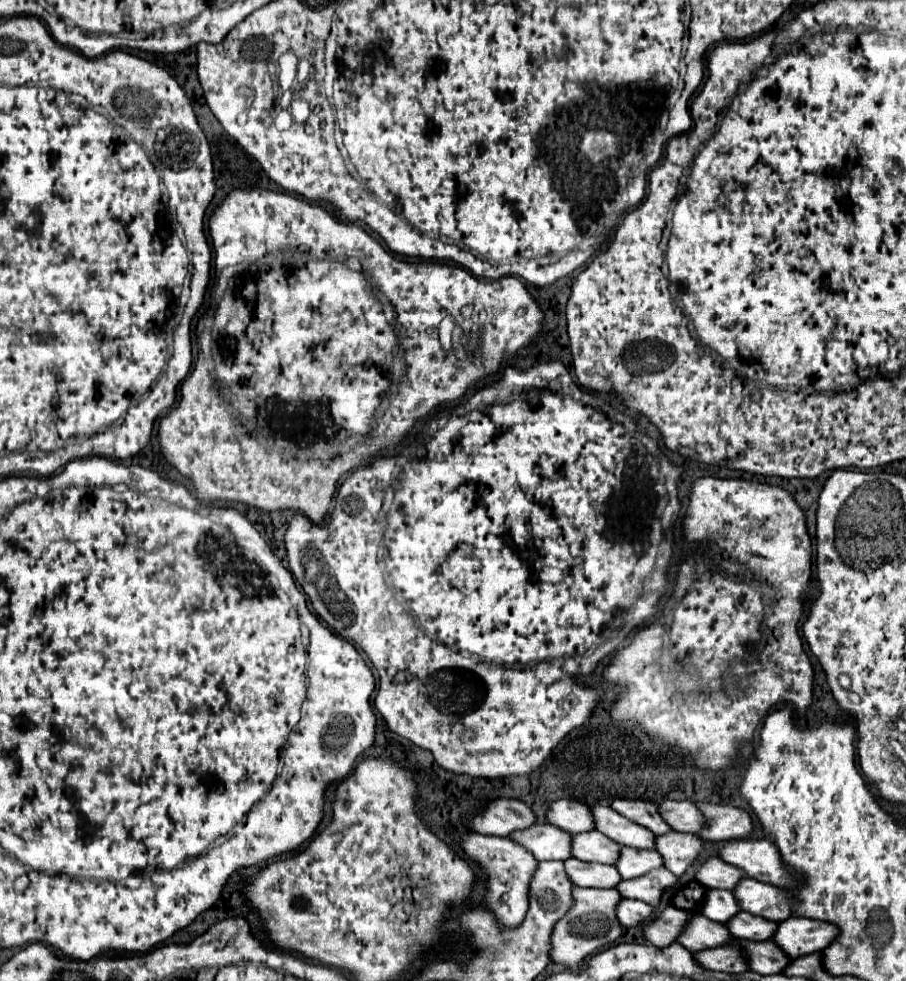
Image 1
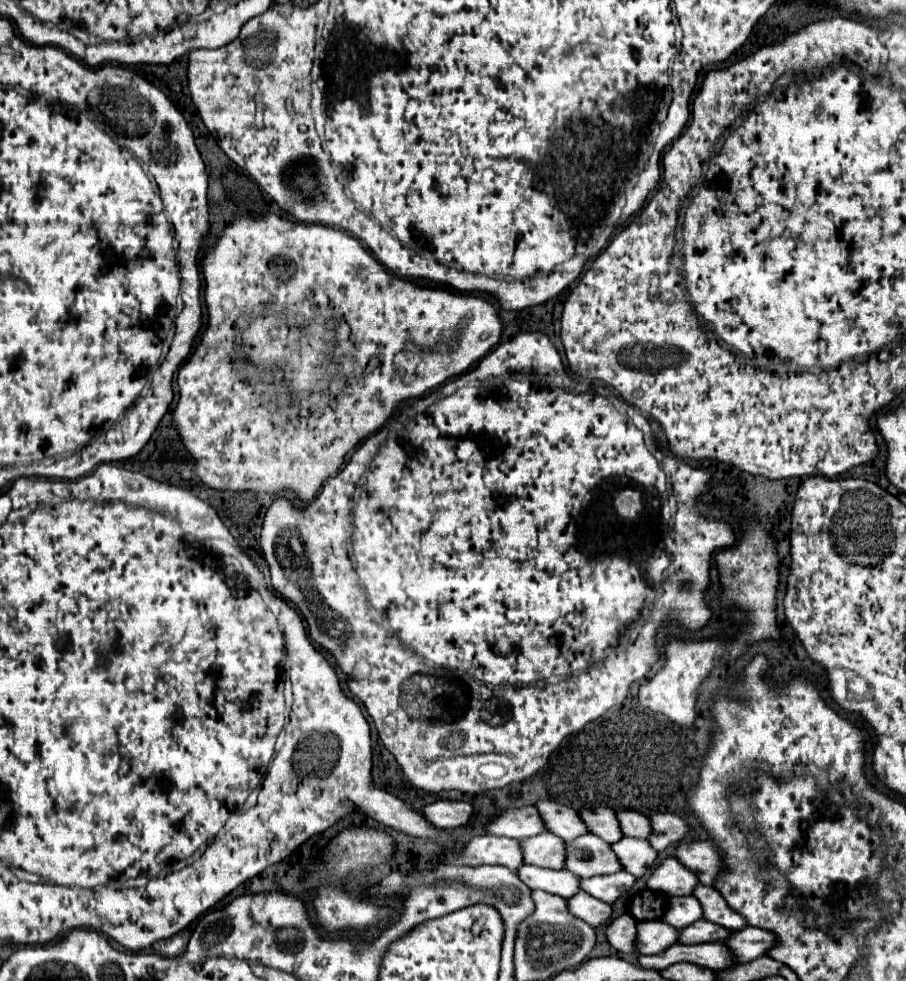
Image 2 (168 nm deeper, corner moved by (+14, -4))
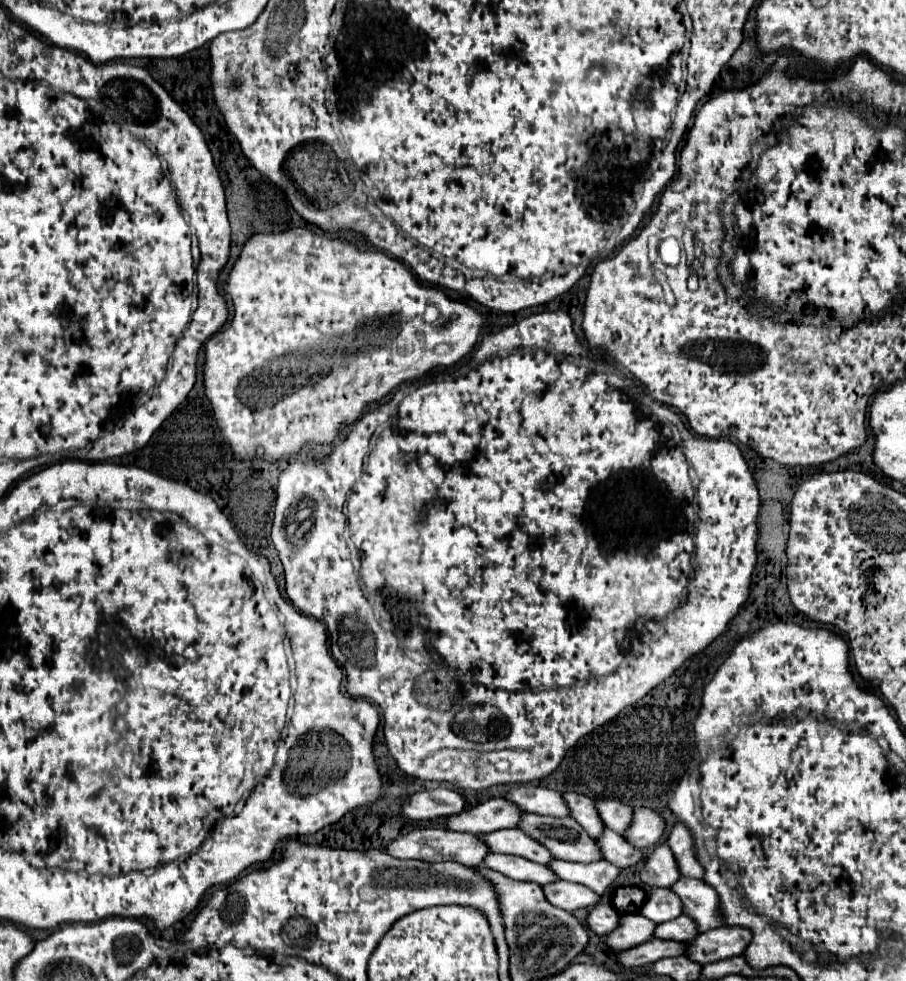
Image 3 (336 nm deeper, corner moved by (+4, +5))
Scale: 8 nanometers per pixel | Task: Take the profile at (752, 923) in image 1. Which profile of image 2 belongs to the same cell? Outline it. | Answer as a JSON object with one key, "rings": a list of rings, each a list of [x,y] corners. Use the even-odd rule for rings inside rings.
{"rings":[[[700,919],[698,923],[692,923],[692,927],[682,929],[680,933],[680,943],[692,945],[692,943],[708,943],[708,941],[724,941],[728,939],[728,935],[732,935],[734,931],[728,931],[726,927],[708,923],[704,919]]]}

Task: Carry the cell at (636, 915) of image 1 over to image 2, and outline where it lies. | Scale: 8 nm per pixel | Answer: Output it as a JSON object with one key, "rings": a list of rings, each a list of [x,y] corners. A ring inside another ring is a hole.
{"rings":[[[580,891],[578,895],[568,899],[568,909],[570,909],[572,915],[590,923],[592,927],[606,925],[612,919],[612,913],[614,913],[612,905],[600,903],[598,899],[592,899],[592,895],[584,895],[584,891]]]}

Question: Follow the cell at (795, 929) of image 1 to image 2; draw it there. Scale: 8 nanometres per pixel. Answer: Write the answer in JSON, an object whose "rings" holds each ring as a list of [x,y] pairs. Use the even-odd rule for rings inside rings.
{"rings":[[[746,927],[730,935],[724,943],[734,951],[738,963],[746,963],[766,955],[768,947],[776,943],[776,937],[770,935],[770,931],[764,931],[758,927]]]}

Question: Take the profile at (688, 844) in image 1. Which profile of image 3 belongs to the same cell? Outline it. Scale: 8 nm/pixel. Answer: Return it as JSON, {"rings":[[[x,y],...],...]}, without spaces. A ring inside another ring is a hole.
{"rings":[[[604,830],[598,838],[598,848],[602,850],[602,858],[614,866],[620,868],[628,868],[634,866],[636,862],[640,862],[642,858],[642,850],[630,846],[620,834],[612,832],[612,830]]]}

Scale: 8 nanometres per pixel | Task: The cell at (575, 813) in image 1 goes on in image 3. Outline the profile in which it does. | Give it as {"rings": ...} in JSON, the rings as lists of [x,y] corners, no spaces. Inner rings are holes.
{"rings":[[[492,798],[476,804],[470,810],[448,816],[446,828],[454,832],[466,832],[466,834],[488,834],[490,830],[516,828],[520,814],[522,810],[518,810],[516,806],[510,806],[510,802],[504,802],[502,798]],[[492,824],[498,824],[498,826],[492,828]],[[500,824],[504,826],[500,828]]]}

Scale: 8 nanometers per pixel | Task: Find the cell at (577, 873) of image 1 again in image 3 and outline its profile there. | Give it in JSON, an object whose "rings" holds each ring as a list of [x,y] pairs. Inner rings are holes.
{"rings":[[[488,854],[482,862],[486,868],[496,870],[512,880],[520,882],[536,882],[536,884],[548,884],[558,878],[554,878],[554,872],[548,870],[544,864],[534,864],[526,858],[514,858],[514,856],[502,856],[502,854]]]}

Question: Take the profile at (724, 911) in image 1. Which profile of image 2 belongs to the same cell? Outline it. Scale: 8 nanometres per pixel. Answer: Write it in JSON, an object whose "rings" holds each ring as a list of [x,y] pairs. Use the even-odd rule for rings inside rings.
{"rings":[[[694,895],[668,899],[668,909],[666,909],[666,915],[662,917],[662,921],[670,923],[678,929],[684,929],[684,927],[696,923],[698,919],[702,919],[702,907]]]}

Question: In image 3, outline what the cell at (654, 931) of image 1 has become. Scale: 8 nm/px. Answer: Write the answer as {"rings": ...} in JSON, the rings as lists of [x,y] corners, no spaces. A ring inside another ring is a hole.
{"rings":[[[596,904],[588,912],[584,924],[586,924],[588,930],[596,932],[598,936],[602,936],[602,934],[612,932],[618,926],[618,920],[620,920],[620,916],[618,916],[618,912],[610,904]]]}

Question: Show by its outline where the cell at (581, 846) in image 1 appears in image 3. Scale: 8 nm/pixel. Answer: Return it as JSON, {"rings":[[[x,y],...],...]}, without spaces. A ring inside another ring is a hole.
{"rings":[[[516,828],[480,834],[478,838],[488,846],[490,852],[496,854],[514,854],[538,864],[548,864],[552,860],[550,852],[544,846],[538,846],[538,842],[534,842],[532,838],[522,834],[522,830]]]}

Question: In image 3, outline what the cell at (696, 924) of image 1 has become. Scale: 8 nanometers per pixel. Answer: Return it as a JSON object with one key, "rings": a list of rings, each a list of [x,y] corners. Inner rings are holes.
{"rings":[[[624,914],[620,916],[618,928],[614,928],[610,934],[602,936],[604,944],[612,950],[628,950],[632,946],[638,946],[652,938],[656,924],[640,914]]]}

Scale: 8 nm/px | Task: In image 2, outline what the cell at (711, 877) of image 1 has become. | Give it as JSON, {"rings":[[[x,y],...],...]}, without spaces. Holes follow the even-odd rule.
{"rings":[[[668,857],[650,875],[648,889],[666,895],[690,895],[698,883],[698,877],[688,867],[678,863],[676,857]]]}

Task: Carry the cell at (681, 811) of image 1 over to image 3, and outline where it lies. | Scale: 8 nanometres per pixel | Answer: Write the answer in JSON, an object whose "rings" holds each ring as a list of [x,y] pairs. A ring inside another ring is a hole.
{"rings":[[[594,800],[594,806],[606,828],[610,828],[618,834],[626,832],[626,828],[630,826],[630,820],[632,820],[630,806],[622,804],[620,800]]]}

